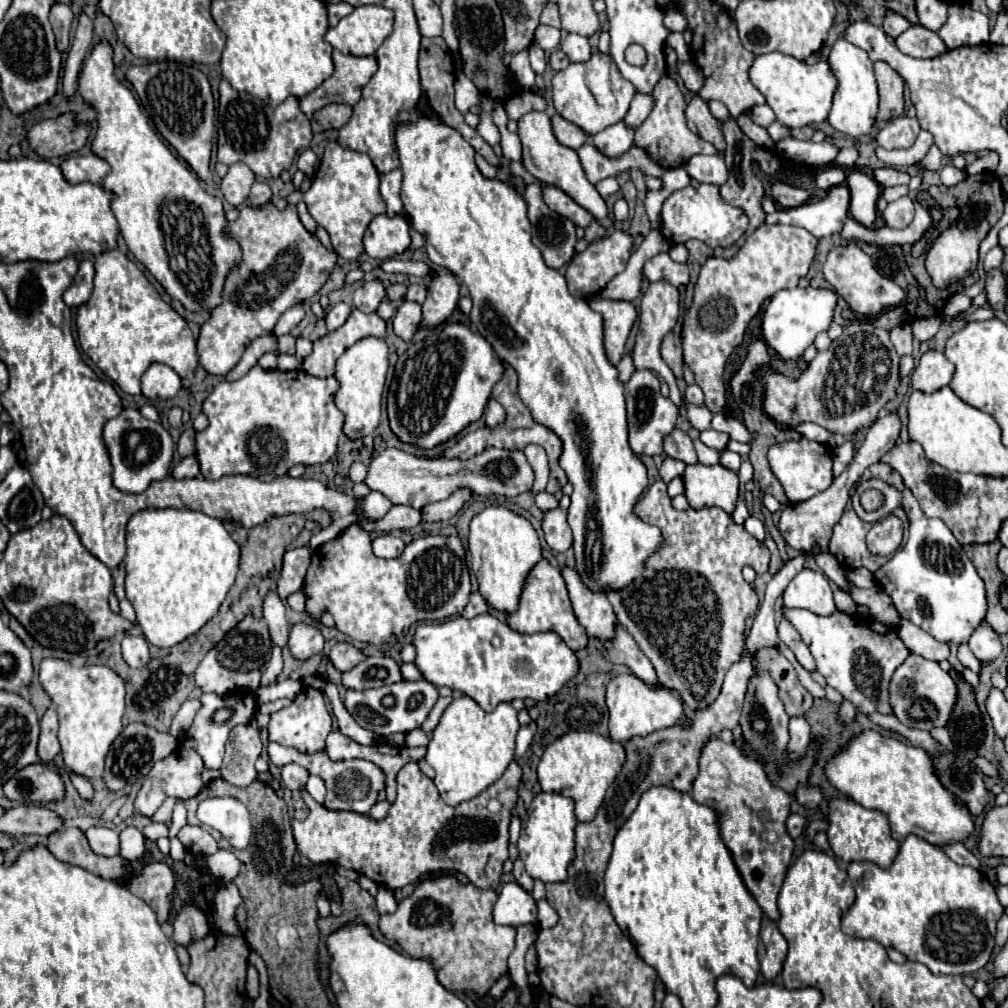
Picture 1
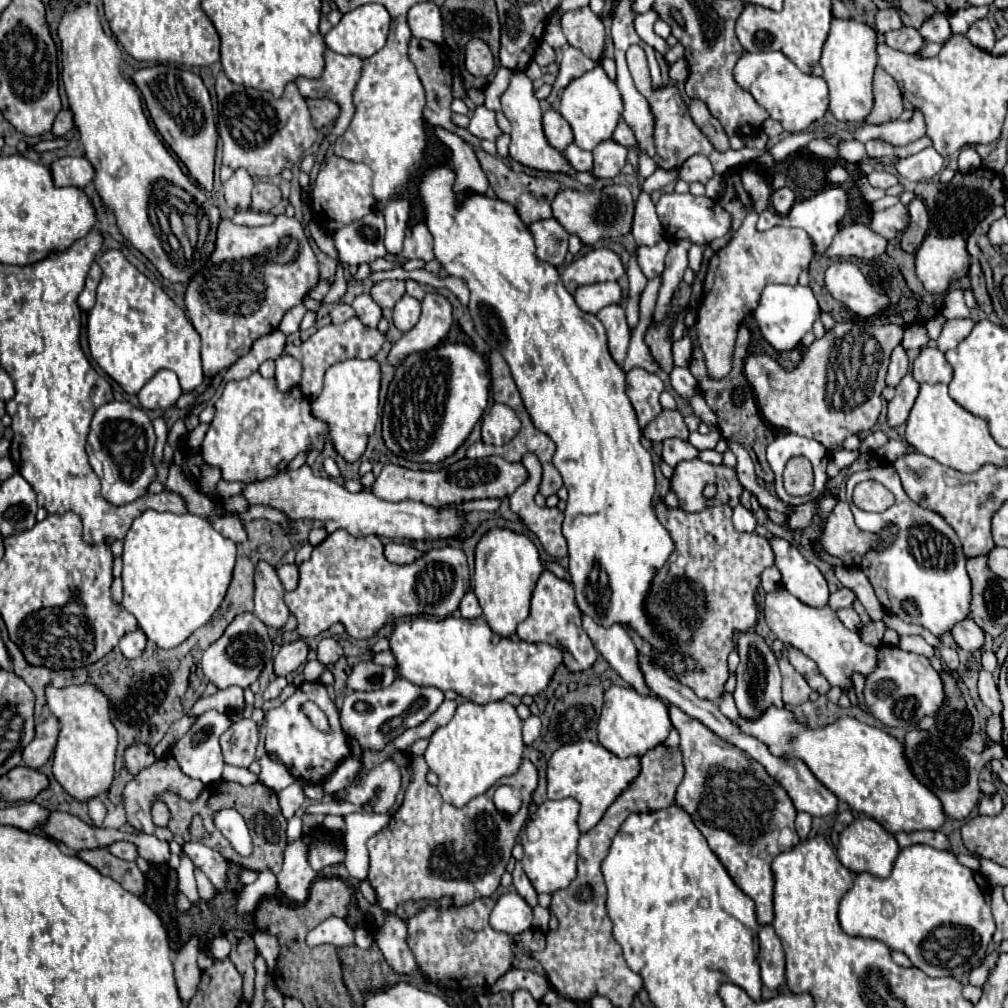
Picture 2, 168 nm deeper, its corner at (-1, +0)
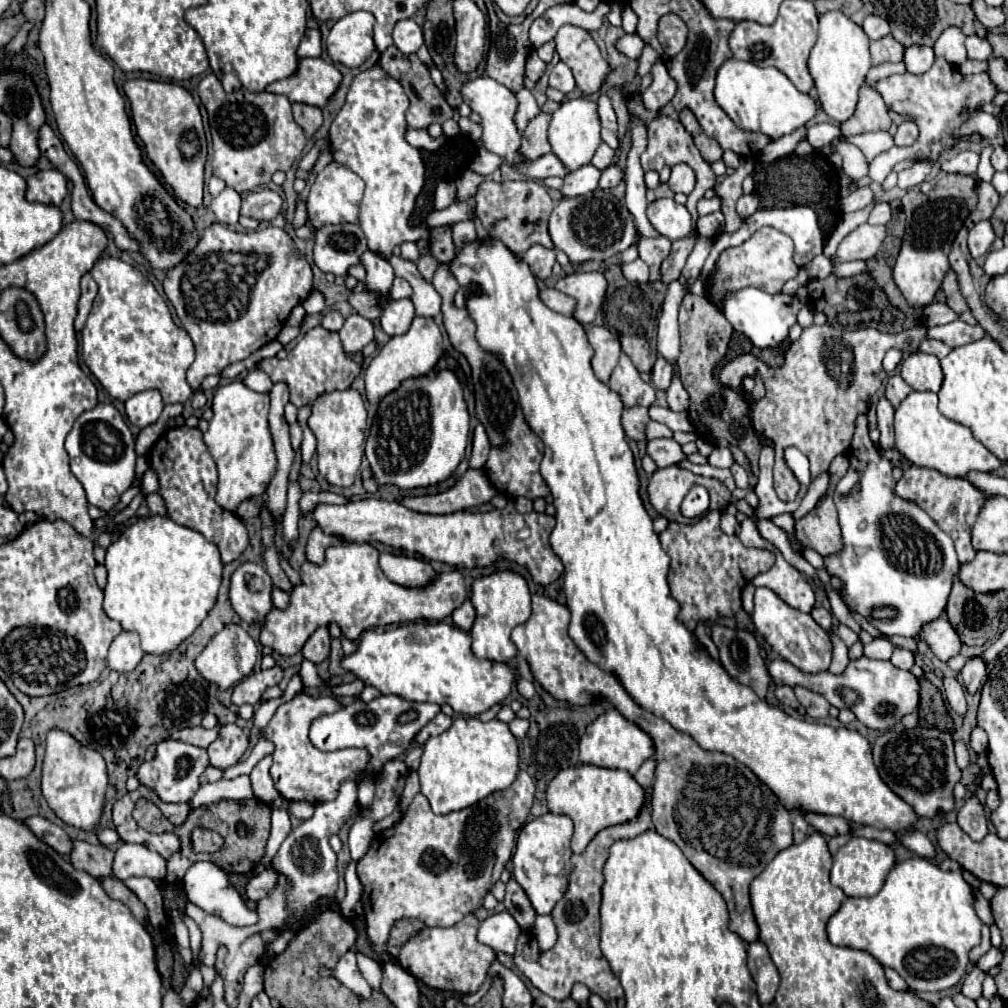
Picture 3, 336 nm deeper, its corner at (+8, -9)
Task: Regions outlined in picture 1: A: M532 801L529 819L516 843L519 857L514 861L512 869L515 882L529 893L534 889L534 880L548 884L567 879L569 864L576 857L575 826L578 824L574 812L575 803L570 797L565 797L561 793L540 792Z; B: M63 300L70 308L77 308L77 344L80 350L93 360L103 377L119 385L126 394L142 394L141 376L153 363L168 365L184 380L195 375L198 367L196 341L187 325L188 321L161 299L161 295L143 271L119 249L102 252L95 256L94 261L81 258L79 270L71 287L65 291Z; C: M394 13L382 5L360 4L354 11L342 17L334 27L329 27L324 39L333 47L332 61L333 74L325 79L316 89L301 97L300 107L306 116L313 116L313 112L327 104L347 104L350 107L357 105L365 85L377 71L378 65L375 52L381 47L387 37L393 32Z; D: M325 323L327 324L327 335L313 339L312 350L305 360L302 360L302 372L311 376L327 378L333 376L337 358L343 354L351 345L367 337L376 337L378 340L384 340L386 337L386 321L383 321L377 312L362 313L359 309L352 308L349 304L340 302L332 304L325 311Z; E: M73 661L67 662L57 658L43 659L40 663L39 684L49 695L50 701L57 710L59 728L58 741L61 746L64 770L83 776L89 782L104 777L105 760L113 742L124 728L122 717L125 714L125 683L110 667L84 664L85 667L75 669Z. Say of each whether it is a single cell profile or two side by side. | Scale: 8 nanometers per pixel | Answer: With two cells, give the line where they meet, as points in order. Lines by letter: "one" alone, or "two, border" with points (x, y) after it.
A: two, border (518, 859), (524, 864), (525, 871), (534, 879)
B: two, border (94, 261), (95, 273), (92, 291), (89, 298), (77, 308)
C: two, border (334, 50), (338, 49), (344, 54), (373, 55)
D: two, border (352, 308), (344, 323), (329, 331)
E: one

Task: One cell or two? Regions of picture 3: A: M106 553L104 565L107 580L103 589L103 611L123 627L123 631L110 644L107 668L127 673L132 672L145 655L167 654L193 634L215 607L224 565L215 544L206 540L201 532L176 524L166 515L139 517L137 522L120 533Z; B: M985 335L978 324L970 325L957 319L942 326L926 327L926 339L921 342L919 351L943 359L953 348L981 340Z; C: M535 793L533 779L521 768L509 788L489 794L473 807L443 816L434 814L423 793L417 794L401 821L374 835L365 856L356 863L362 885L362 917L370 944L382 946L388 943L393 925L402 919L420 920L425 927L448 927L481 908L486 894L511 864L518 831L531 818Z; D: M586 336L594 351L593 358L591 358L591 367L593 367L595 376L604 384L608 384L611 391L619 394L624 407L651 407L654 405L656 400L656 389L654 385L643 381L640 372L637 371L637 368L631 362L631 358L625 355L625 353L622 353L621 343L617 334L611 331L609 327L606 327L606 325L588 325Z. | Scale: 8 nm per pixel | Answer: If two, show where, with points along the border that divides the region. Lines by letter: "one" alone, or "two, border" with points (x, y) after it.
A: two, border (123, 630), (133, 630), (136, 633), (139, 638), (139, 645), (146, 654)
B: two, border (926, 339), (940, 339), (951, 349)
C: one
D: two, border (622, 353), (618, 357), (616, 366), (610, 373), (608, 383)

